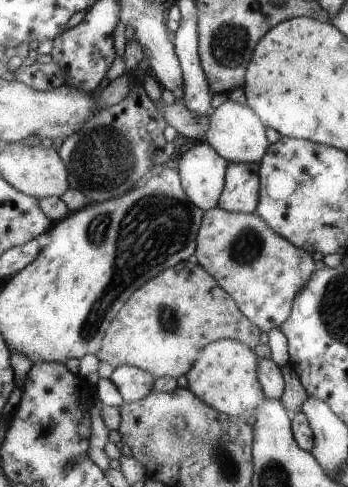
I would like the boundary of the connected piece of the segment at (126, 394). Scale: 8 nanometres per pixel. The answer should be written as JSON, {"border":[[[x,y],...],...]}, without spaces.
{"border":[[[120,366],[113,371],[110,380],[116,384],[125,402],[138,402],[154,391],[156,378],[134,366]]]}

